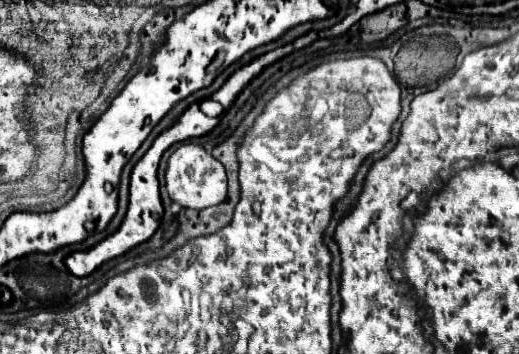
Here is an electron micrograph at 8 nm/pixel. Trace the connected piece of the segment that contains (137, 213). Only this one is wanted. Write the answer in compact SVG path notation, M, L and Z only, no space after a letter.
M164 132L154 140L152 148L140 158L140 162L134 166L132 170L132 180L130 180L130 204L128 204L128 214L122 222L122 226L118 228L118 232L114 232L112 236L104 238L100 244L96 244L92 250L86 252L74 252L66 258L66 266L72 274L76 276L88 276L92 274L100 264L104 264L106 260L112 260L116 256L122 256L124 252L128 252L130 248L146 242L152 238L152 234L158 230L160 220L164 216L164 204L160 198L160 186L158 186L158 162L162 158L162 154L174 144L174 140L166 140Z

